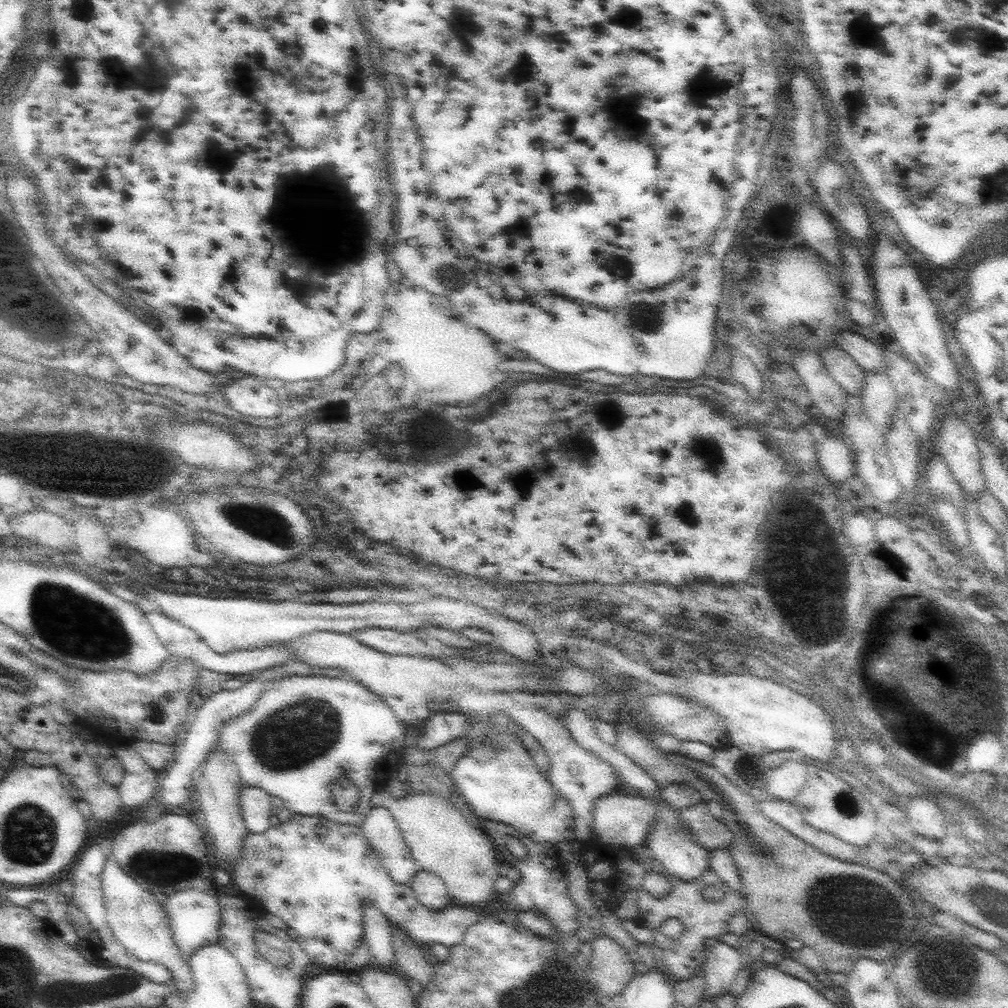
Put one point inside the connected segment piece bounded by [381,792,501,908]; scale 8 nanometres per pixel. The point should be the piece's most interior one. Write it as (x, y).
(440, 838)

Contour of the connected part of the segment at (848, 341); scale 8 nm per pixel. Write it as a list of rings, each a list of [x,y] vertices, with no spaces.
[[[841,332],[835,340],[841,350],[845,350],[865,372],[885,372],[885,360],[883,360],[883,348],[869,342],[861,334],[853,332]]]

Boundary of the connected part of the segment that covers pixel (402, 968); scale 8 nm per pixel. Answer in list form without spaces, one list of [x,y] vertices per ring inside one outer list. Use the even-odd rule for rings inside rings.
[[[391,926],[391,936],[393,936],[393,950],[395,950],[395,970],[399,976],[405,976],[407,980],[415,980],[421,986],[427,986],[433,982],[435,976],[435,966],[431,966],[425,960],[425,948],[415,944],[411,938],[405,936],[405,932],[395,930]]]

